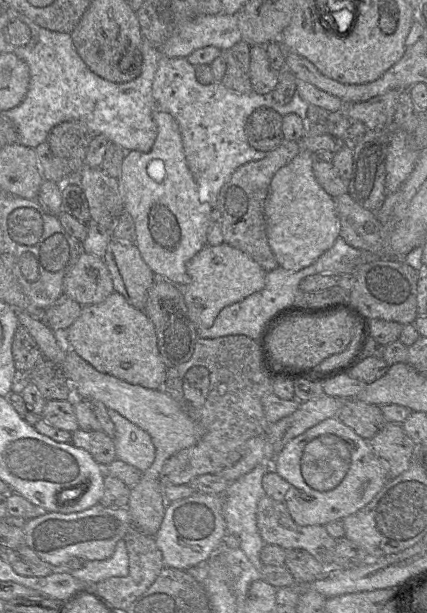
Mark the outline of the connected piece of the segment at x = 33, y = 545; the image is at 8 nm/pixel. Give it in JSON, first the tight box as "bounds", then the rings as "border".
{"bounds":[23,504,132,566],"border":[[[96,504],[75,513],[40,513],[23,522],[25,544],[43,561],[60,566],[79,557],[87,561],[105,560],[112,556],[117,542],[124,539],[132,521],[127,508],[110,508]]]}

